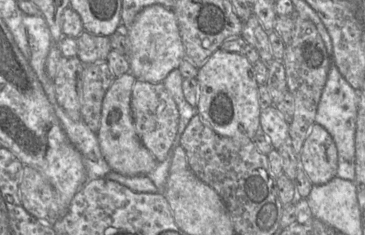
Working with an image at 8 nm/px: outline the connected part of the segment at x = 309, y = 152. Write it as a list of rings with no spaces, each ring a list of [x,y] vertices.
[[[315,123],[304,141],[300,166],[313,185],[323,185],[337,175],[338,151],[329,132]]]

